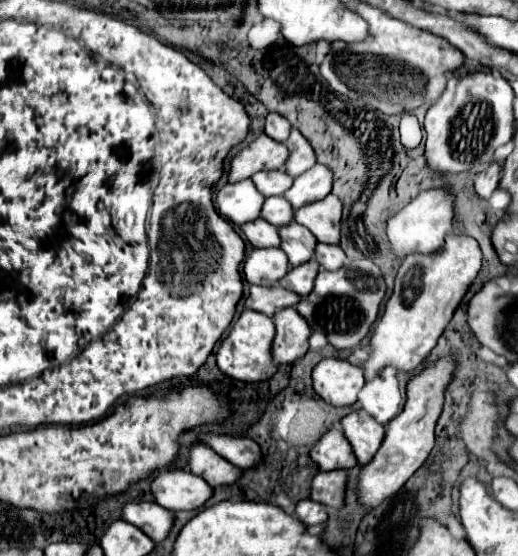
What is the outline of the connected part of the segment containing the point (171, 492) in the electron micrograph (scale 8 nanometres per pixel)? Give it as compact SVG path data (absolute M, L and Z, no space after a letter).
M159 470L159 476L151 480L151 494L155 502L171 512L197 510L213 494L213 488L201 478L185 470Z

